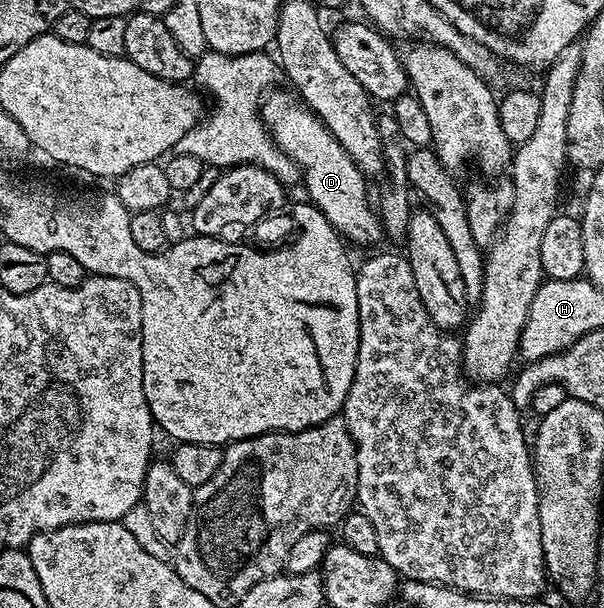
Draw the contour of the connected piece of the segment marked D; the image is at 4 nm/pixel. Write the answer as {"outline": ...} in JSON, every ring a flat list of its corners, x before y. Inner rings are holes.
{"outline":[[271,90,266,93,265,99,261,104,261,115,267,130,271,134,275,145,282,150,286,156,293,158,293,162,299,165,303,170,303,184,307,188,306,199,319,209,321,214,325,214,325,218,340,233,344,241,352,240,355,244,375,244,380,239,384,239,382,219,373,207,373,200,367,197,368,177,363,175,362,170,355,165,353,158,349,158,349,154,341,146,341,142,337,142,337,138,333,138,333,134,325,125,320,122,318,116,307,107,306,104,300,102,290,91,275,92]]}

